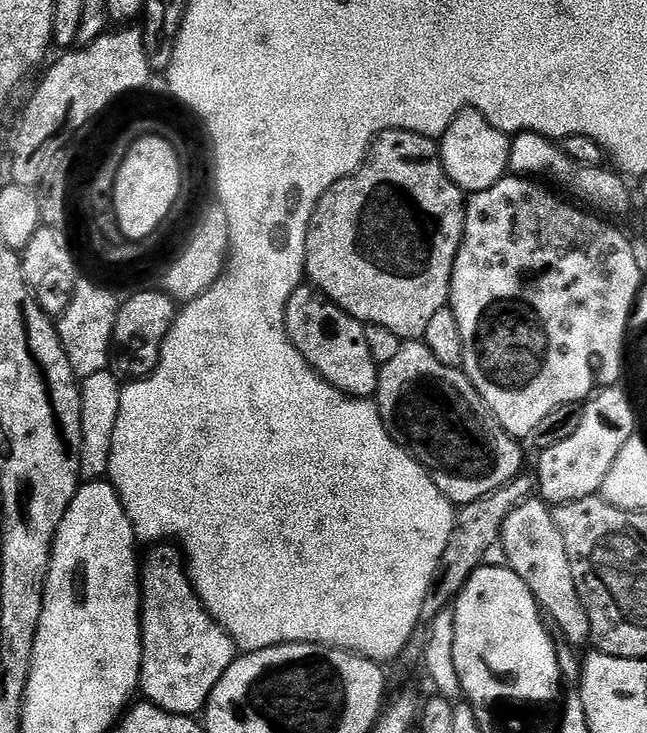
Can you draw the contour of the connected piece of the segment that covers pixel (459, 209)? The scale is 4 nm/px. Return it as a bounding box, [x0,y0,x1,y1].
[304,128,466,342]

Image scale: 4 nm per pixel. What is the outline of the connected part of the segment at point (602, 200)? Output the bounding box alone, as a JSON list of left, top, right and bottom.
[509,132,628,212]

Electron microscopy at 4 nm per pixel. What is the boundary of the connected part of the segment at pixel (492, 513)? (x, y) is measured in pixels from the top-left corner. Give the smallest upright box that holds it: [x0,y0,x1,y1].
[421,474,534,621]

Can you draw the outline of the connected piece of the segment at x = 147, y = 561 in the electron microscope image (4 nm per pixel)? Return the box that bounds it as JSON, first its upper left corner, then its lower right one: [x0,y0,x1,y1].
[138,542,238,717]

